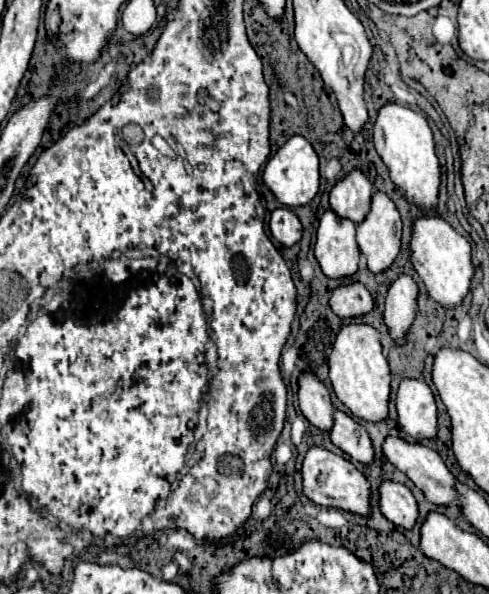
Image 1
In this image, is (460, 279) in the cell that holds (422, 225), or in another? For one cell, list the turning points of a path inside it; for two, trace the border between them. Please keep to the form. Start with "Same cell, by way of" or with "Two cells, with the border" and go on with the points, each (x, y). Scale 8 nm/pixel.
Same cell, by way of (439, 255)

